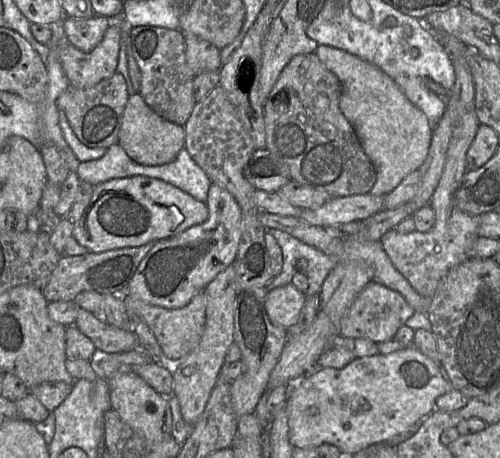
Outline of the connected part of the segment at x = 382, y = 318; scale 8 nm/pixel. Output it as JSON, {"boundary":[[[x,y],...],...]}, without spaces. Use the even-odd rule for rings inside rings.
{"boundary":[[[371,281],[357,295],[352,305],[343,315],[339,325],[339,334],[344,337],[368,338],[378,344],[392,339],[398,329],[415,312],[400,293],[376,281]]]}

